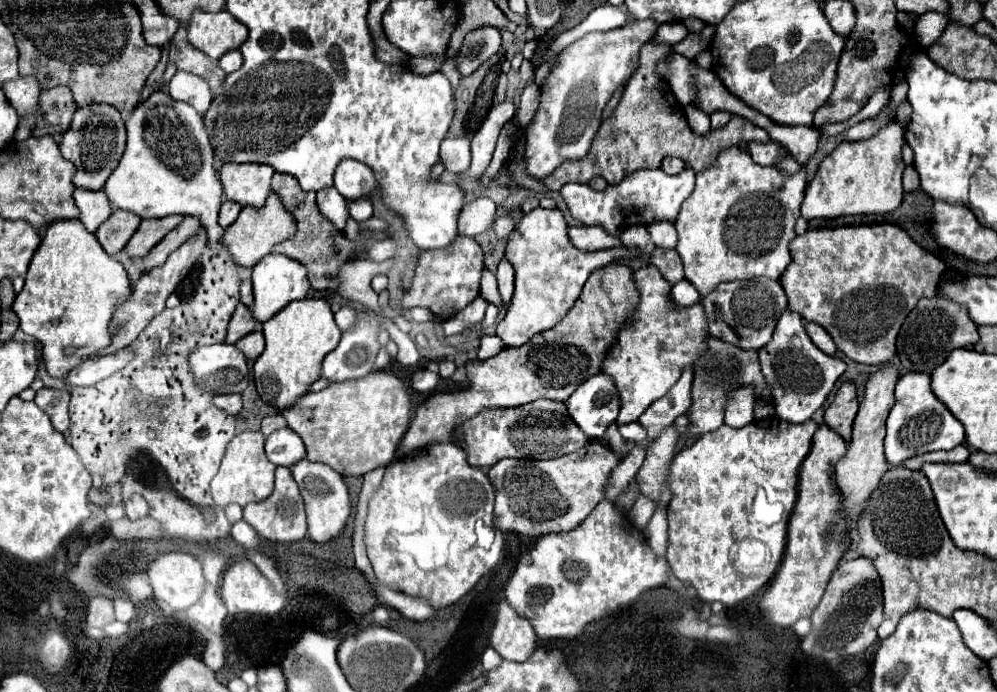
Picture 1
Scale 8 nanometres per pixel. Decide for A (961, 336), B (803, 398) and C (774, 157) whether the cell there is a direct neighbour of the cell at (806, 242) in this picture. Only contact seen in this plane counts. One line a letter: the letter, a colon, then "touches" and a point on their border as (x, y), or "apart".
A: touches (907, 316)
B: touches (797, 312)
C: apart

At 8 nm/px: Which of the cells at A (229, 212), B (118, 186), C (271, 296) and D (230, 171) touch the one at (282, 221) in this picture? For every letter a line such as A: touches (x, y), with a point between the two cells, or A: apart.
A: touches (236, 220)
B: touches (221, 240)
C: touches (261, 259)
D: touches (259, 207)

